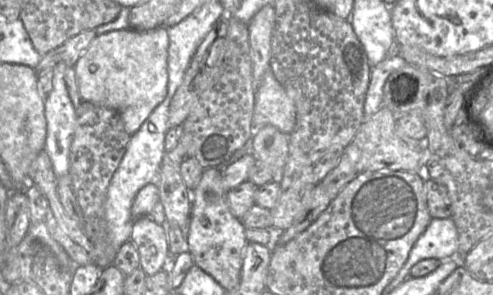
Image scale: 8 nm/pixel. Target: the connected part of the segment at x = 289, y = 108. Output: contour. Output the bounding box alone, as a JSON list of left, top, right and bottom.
[252,67,296,135]

